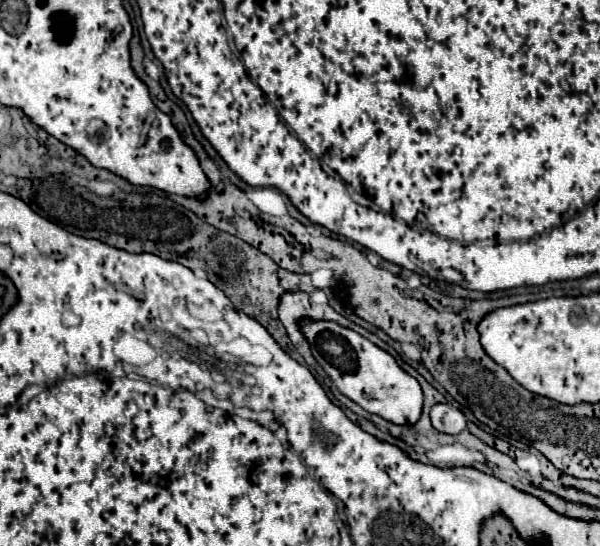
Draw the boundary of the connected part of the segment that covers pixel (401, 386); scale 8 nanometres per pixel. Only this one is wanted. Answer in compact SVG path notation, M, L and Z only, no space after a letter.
M303 319L301 331L311 343L313 357L345 397L361 405L367 413L375 413L395 425L415 425L419 421L423 409L421 385L415 377L405 373L387 351L337 323L313 323L309 319Z

